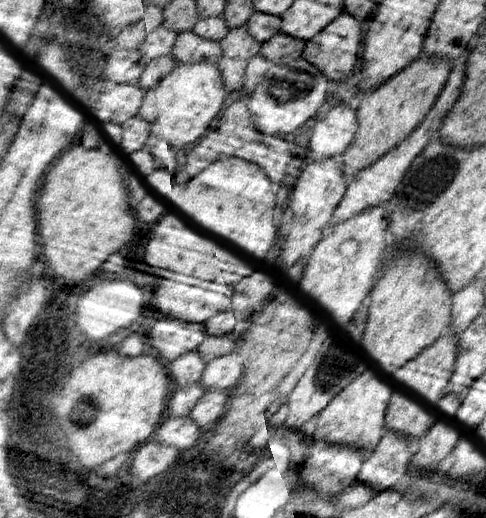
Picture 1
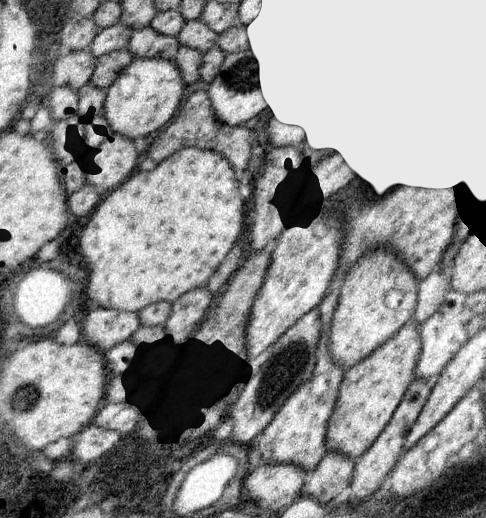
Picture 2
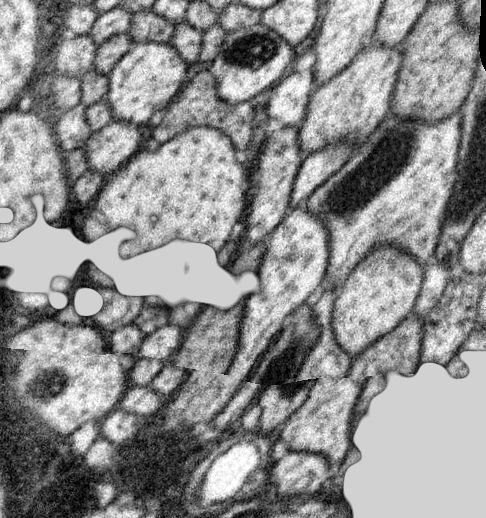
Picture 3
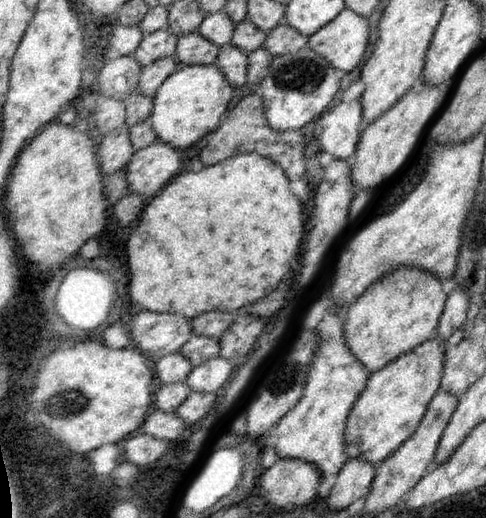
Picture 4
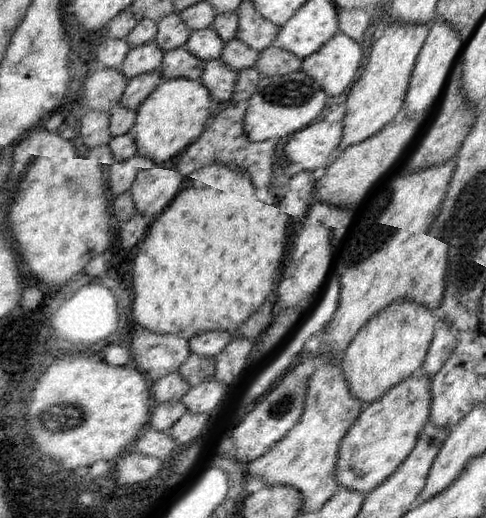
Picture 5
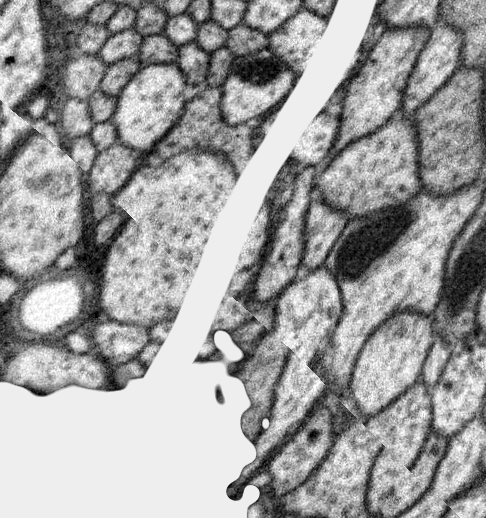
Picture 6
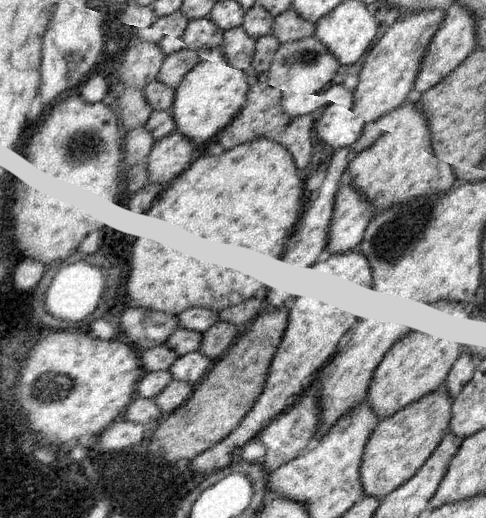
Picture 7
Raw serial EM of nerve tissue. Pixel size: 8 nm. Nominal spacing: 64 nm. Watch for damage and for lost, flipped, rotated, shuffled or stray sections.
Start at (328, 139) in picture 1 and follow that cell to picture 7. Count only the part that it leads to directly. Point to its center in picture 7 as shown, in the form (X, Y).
(340, 124)

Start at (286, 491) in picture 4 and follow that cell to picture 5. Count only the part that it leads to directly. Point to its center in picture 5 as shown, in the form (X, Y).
(270, 513)

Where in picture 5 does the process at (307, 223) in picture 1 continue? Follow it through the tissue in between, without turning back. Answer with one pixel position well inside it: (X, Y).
(310, 257)

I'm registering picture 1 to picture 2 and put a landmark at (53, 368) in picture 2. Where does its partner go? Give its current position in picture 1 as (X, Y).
(111, 383)

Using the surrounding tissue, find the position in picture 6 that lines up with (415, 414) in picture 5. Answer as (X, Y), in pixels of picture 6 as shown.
(419, 417)

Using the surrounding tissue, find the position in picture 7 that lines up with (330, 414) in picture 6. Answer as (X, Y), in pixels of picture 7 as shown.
(325, 391)

